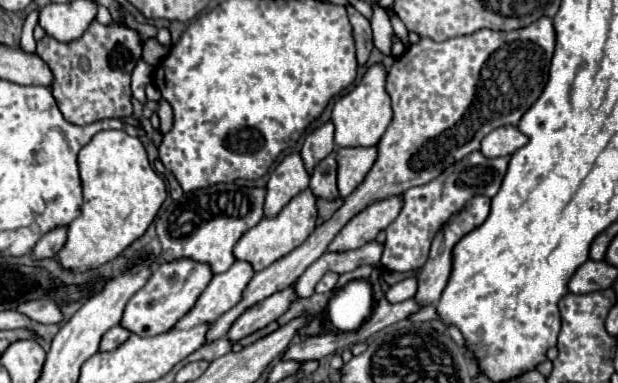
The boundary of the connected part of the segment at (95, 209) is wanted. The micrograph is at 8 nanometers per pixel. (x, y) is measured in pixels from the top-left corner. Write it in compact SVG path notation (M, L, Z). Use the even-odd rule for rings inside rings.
M125 130L97 132L91 138L91 142L81 148L81 152L77 156L77 164L79 164L79 174L81 174L81 184L83 184L81 216L69 224L67 242L65 242L63 250L57 254L57 258L63 268L83 272L83 270L97 268L97 266L113 260L133 240L137 240L147 230L147 226L153 222L157 210L161 208L163 200L167 198L167 188L165 188L163 178L159 178L157 172L151 168L141 140L129 136Z

